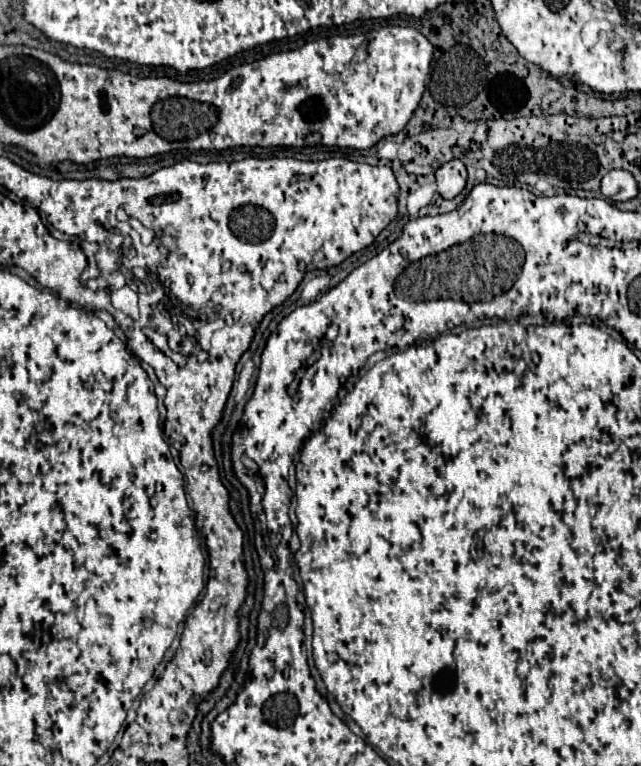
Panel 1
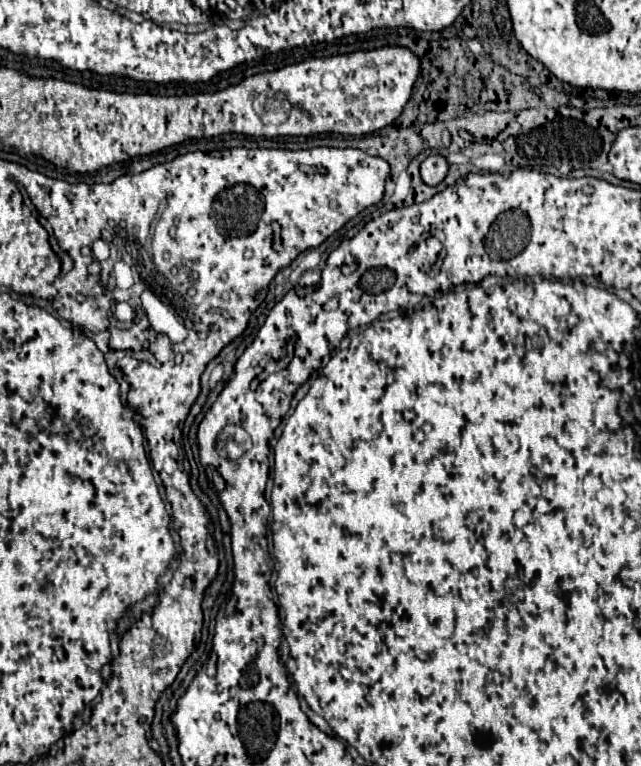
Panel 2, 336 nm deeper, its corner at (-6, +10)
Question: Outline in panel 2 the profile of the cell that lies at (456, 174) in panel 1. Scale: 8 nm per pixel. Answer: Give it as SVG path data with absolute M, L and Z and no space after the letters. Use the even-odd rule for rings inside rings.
M435 154L435 156L427 156L423 162L421 162L421 180L427 184L427 186L437 186L443 182L443 178L447 176L447 170L449 170L449 164L443 156Z

